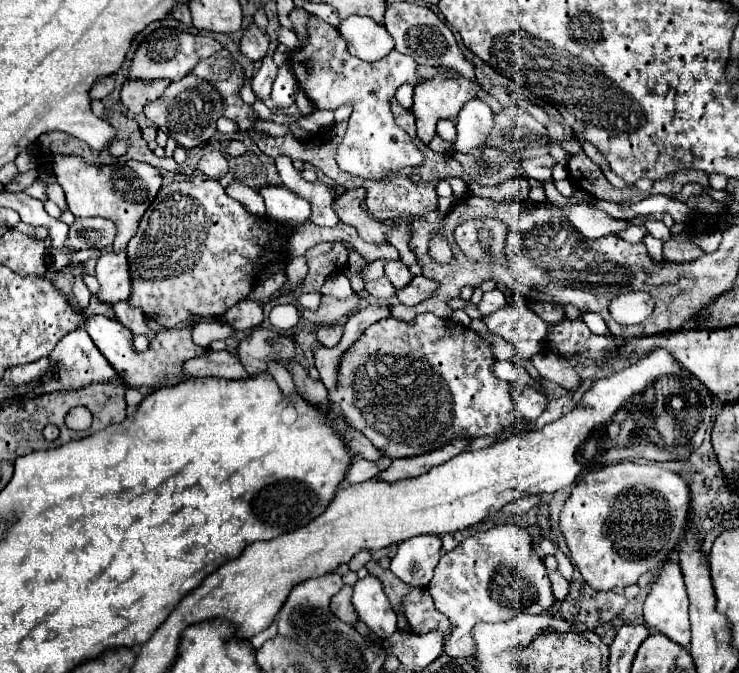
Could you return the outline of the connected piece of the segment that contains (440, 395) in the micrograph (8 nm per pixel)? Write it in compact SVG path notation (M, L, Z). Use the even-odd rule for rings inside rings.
M419 314L419 316L415 316L413 322L403 322L399 318L385 318L385 320L379 320L373 326L369 326L363 332L363 336L343 354L341 364L339 364L337 388L333 388L329 392L329 400L335 406L339 406L343 418L353 428L363 432L373 442L375 448L383 450L385 456L389 456L389 458L411 458L411 456L419 456L423 452L437 450L457 436L459 438L477 438L477 436L485 436L485 434L497 434L503 428L507 428L507 426L511 426L519 420L519 412L517 412L517 406L515 406L513 396L511 396L511 384L493 376L493 362L495 362L495 358L491 354L491 346L475 330L453 322L451 318L437 318L437 316L431 316L431 314Z

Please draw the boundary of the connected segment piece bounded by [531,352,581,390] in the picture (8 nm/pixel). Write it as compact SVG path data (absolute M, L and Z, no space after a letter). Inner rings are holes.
M553 352L535 354L531 358L531 364L537 368L537 372L545 380L551 380L551 382L555 382L555 384L559 384L559 386L563 386L567 390L575 390L581 384L581 378L579 378L577 370L569 362L565 362L557 354L553 354Z

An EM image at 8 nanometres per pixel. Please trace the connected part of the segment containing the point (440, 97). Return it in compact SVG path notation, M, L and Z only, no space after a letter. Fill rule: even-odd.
M451 70L453 76L435 76L431 80L423 80L415 86L415 104L413 110L419 116L417 118L417 136L423 144L429 144L435 136L435 124L443 116L457 116L457 112L463 108L463 104L477 96L477 90L481 88L479 80L469 80L461 76L459 72Z

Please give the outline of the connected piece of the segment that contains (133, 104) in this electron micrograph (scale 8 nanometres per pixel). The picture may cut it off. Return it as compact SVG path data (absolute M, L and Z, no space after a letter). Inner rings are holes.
M127 80L121 88L121 102L131 112L143 112L143 108L157 100L167 86L169 80Z

